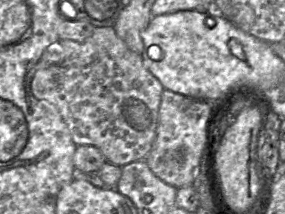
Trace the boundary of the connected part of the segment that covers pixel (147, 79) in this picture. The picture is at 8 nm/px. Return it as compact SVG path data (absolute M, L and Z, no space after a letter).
M113 26L95 27L93 34L83 42L68 39L59 39L50 44L42 54L36 65L36 71L33 74L31 92L36 99L47 100L54 104L65 123L67 124L73 142L78 145L92 145L97 147L105 156L107 162L115 165L125 166L138 160L146 160L156 137L158 125L159 107L161 94L164 88L161 82L147 70L143 64L142 55L132 51L127 44L116 34Z

